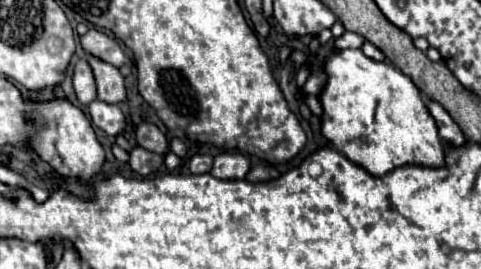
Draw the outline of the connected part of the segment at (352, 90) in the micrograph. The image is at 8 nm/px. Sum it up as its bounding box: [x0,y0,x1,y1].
[319,49,445,175]

